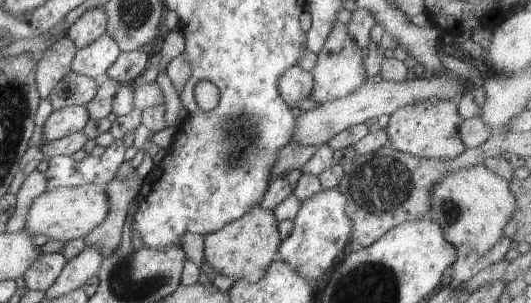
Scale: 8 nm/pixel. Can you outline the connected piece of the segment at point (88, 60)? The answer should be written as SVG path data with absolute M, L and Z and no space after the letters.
M105 33L75 52L71 69L78 74L103 80L107 69L115 63L121 52L116 41Z

